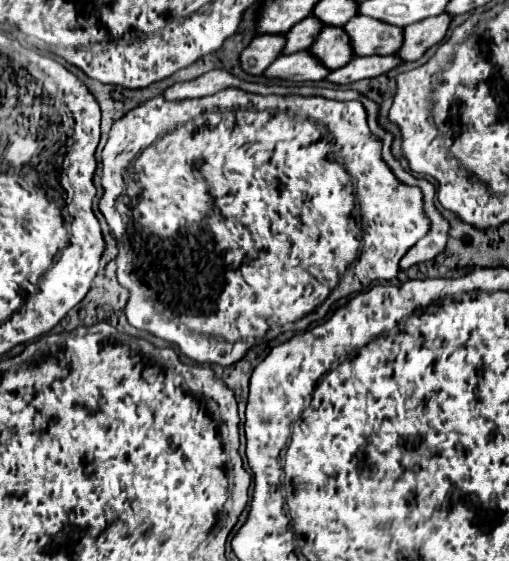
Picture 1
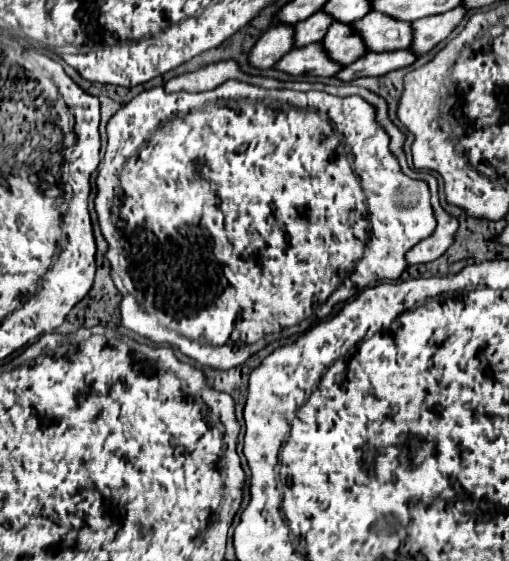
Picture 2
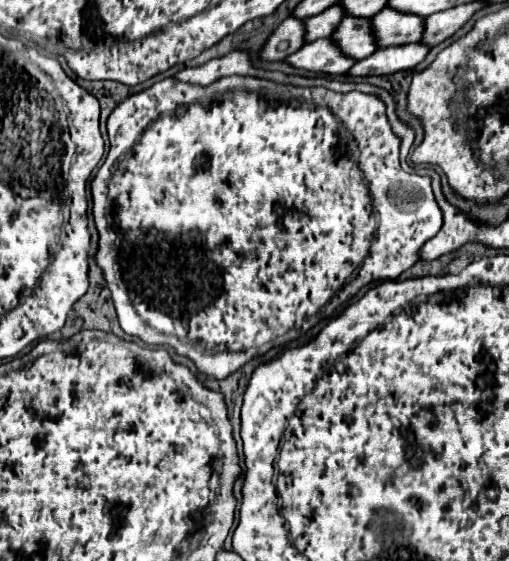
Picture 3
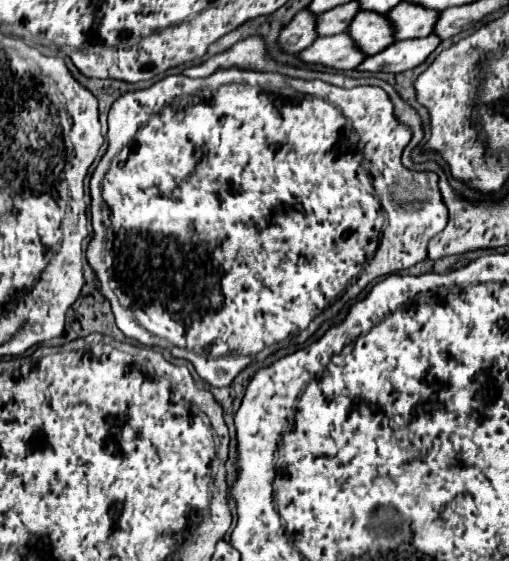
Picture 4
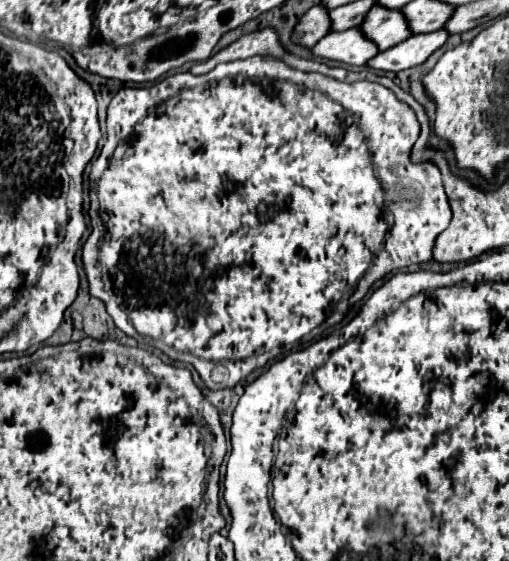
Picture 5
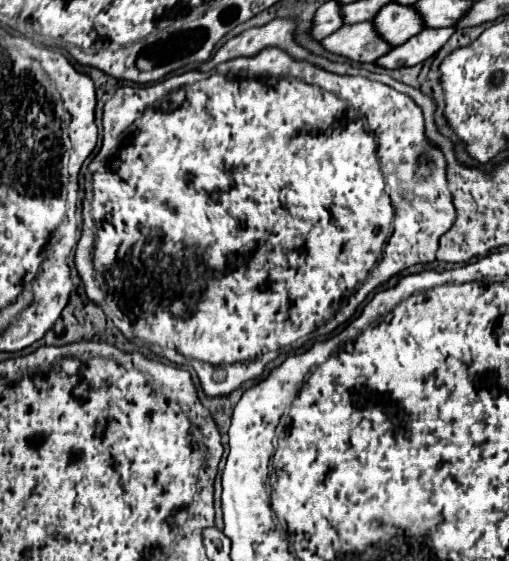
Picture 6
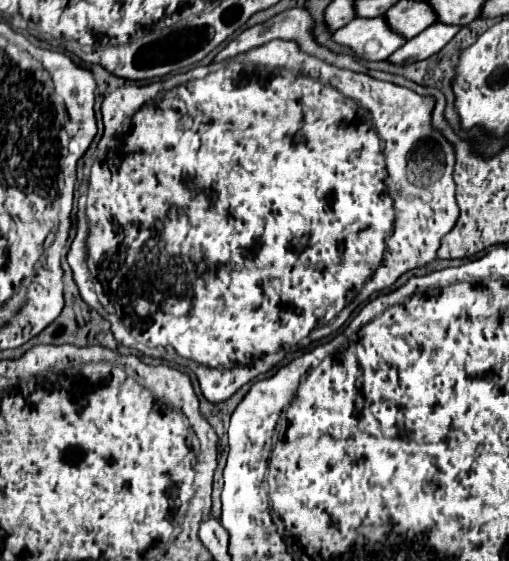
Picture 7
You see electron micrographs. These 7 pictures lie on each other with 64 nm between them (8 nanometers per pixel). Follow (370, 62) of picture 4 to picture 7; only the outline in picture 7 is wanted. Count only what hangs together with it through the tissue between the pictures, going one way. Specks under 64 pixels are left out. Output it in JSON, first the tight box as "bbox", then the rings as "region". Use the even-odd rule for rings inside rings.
{"bbox":[388,24,460,64],"region":[[[432,24],[428,26],[420,36],[414,36],[412,40],[408,40],[400,52],[396,50],[388,60],[396,62],[396,64],[410,64],[410,62],[418,62],[424,58],[430,58],[432,54],[440,52],[460,30],[460,26],[450,26],[450,24]]]}

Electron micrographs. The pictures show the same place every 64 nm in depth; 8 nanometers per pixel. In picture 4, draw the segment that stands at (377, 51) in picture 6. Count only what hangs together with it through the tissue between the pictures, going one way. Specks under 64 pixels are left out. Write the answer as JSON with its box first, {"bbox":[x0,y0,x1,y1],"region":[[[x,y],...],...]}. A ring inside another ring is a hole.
{"bbox":[300,32,366,70],"region":[[[342,32],[336,36],[316,38],[312,46],[300,52],[300,58],[306,64],[324,64],[336,70],[350,70],[360,66],[366,54],[356,46],[348,32]]]}

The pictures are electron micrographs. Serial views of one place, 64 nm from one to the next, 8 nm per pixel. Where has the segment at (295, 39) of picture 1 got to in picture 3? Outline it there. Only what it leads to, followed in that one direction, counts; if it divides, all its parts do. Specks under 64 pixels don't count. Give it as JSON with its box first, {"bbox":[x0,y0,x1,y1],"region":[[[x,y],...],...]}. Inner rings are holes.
{"bbox":[306,4,346,42],"region":[[[340,4],[306,18],[306,42],[314,42],[318,38],[330,38],[332,32],[336,32],[336,24],[340,24],[340,20],[346,18],[344,8],[340,8]]]}

